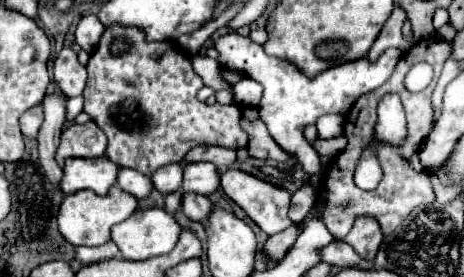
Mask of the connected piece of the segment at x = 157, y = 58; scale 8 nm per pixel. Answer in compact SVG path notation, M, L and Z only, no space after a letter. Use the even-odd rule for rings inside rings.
M111 26L101 36L99 46L87 64L87 86L83 90L85 106L83 110L93 118L95 124L107 134L107 156L123 168L139 170L151 176L151 172L183 160L183 156L195 146L225 146L225 148L245 148L247 132L241 128L241 108L238 105L207 104L197 100L197 92L203 88L203 80L191 68L191 56L171 42L147 42L137 28L131 32L121 32L123 26ZM123 38L129 42L125 54L111 54L113 40Z

